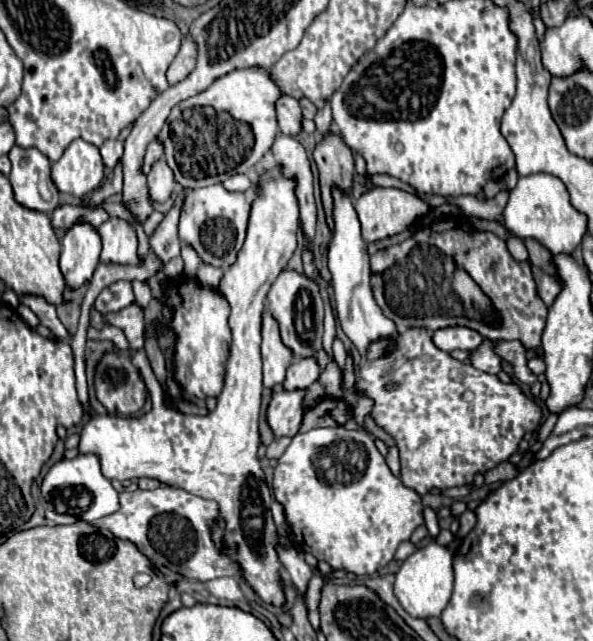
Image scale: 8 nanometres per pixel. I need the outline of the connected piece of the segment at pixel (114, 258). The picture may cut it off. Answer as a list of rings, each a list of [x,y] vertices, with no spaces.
[[[108,219],[96,229],[102,239],[102,261],[104,263],[120,263],[120,265],[136,265],[138,255],[138,239],[134,229],[122,219]]]

